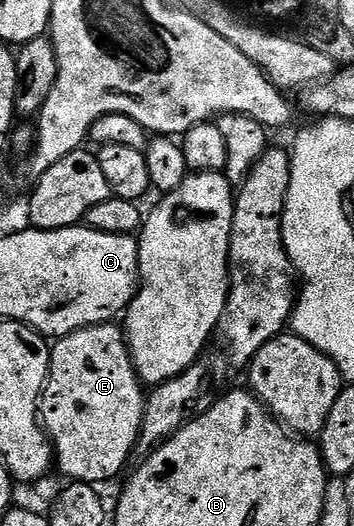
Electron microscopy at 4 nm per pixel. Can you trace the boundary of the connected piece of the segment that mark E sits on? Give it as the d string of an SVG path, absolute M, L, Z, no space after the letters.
M111 322L81 328L55 339L50 350L50 368L46 371L38 414L52 445L53 463L67 476L67 481L75 484L102 486L105 480L120 475L130 450L135 449L138 435L142 432L142 415L146 405L144 390L134 373L123 329L116 325Z

